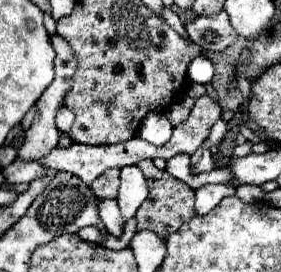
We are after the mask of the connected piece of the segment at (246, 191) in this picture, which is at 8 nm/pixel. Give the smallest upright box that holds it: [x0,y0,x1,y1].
[237,185,265,203]

